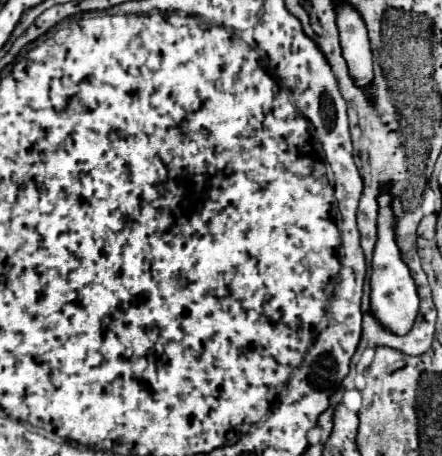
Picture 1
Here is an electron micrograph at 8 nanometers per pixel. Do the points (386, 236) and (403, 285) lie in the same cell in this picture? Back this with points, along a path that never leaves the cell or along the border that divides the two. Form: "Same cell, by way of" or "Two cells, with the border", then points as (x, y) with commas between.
Same cell, by way of (392, 261)

